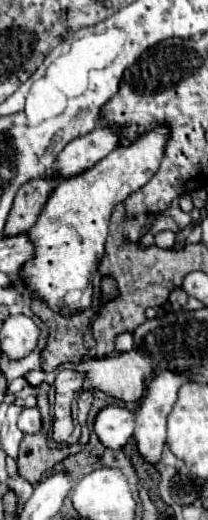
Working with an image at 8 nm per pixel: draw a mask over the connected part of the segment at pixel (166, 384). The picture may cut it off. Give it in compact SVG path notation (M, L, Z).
M161 371L157 373L151 383L147 385L147 395L143 397L143 401L139 403L137 411L135 411L135 441L137 441L137 449L143 455L143 459L149 465L159 465L161 463L161 453L165 447L165 439L167 439L167 417L177 401L177 391L183 383L189 381L187 373L171 373L171 371Z

